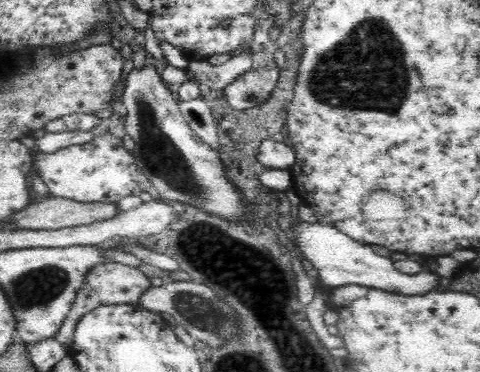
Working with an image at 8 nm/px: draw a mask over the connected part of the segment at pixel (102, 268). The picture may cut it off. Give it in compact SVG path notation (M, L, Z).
M108 260L104 264L98 264L90 268L86 274L86 280L82 288L76 292L76 298L72 308L68 310L68 316L62 324L63 328L56 333L55 339L58 340L67 350L72 346L76 323L92 309L100 305L107 304L134 304L140 300L140 296L150 288L150 279L138 267L124 265L118 262Z

